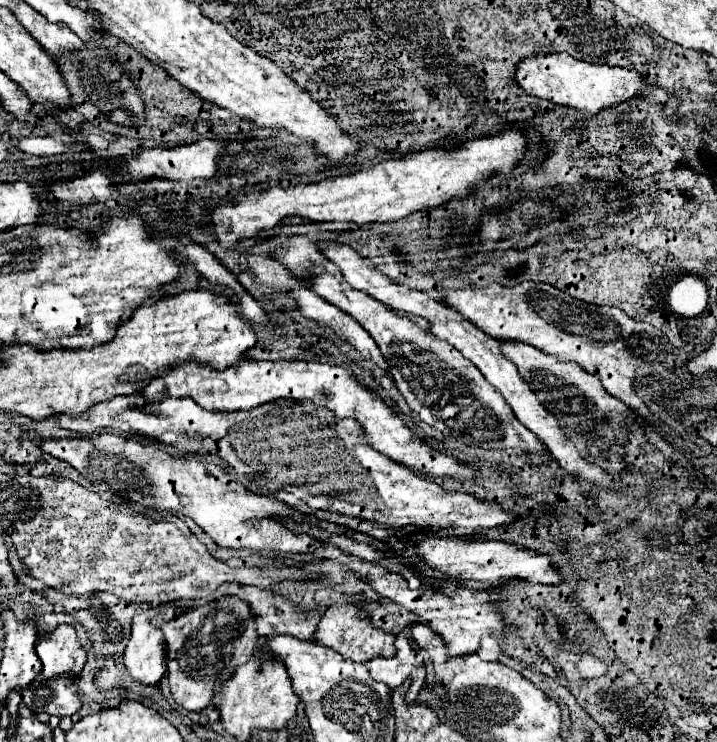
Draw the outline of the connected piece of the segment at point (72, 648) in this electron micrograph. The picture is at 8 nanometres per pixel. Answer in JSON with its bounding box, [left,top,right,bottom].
[36,624,86,680]

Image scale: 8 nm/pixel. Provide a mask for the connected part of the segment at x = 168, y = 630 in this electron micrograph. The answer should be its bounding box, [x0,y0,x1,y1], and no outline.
[162,596,258,710]

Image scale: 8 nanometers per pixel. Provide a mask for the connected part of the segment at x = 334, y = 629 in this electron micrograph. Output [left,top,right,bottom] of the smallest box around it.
[316,598,396,662]

